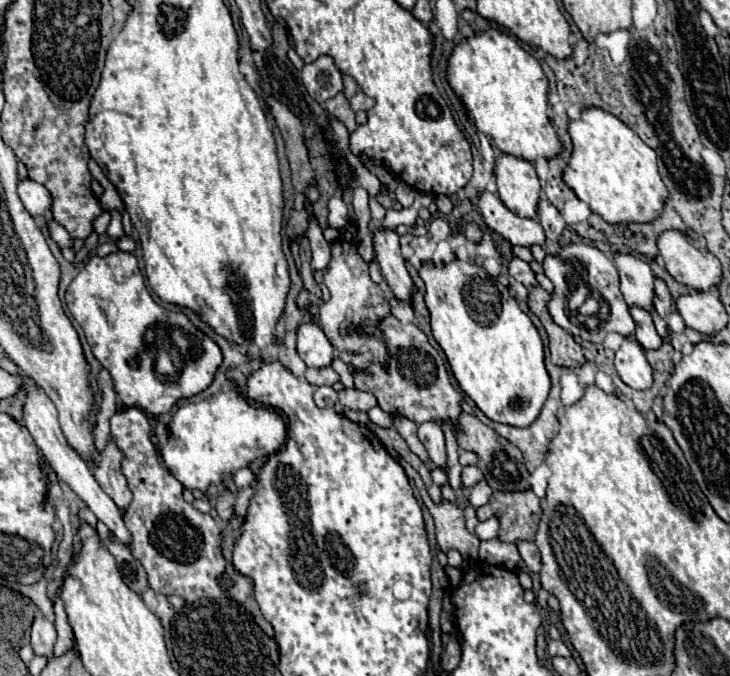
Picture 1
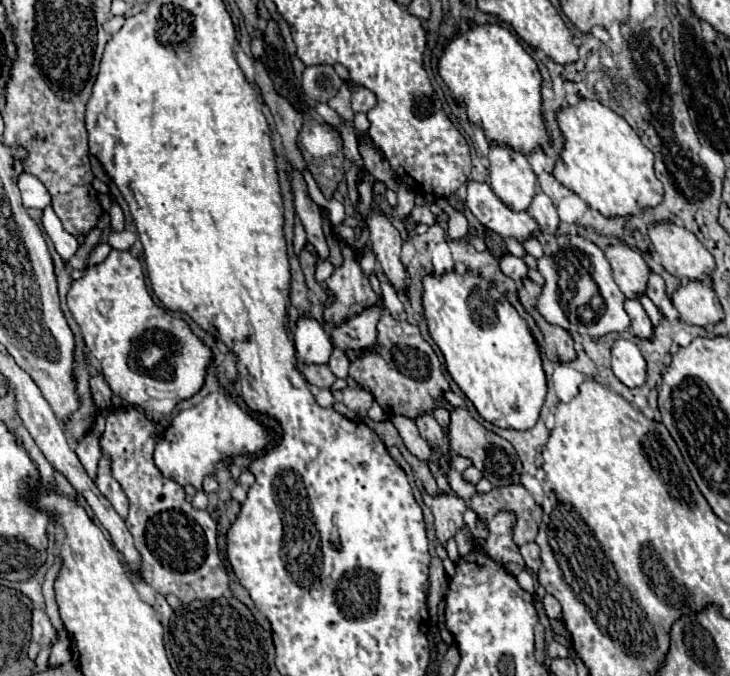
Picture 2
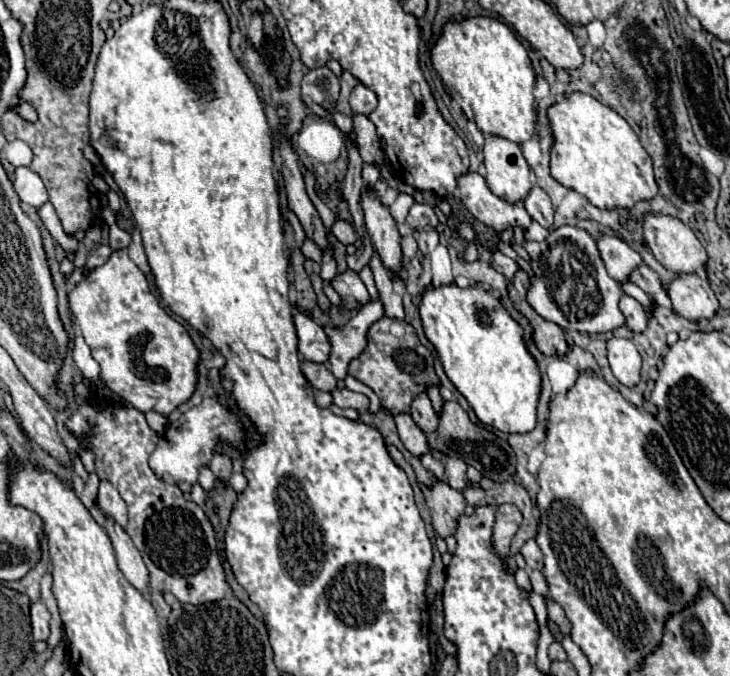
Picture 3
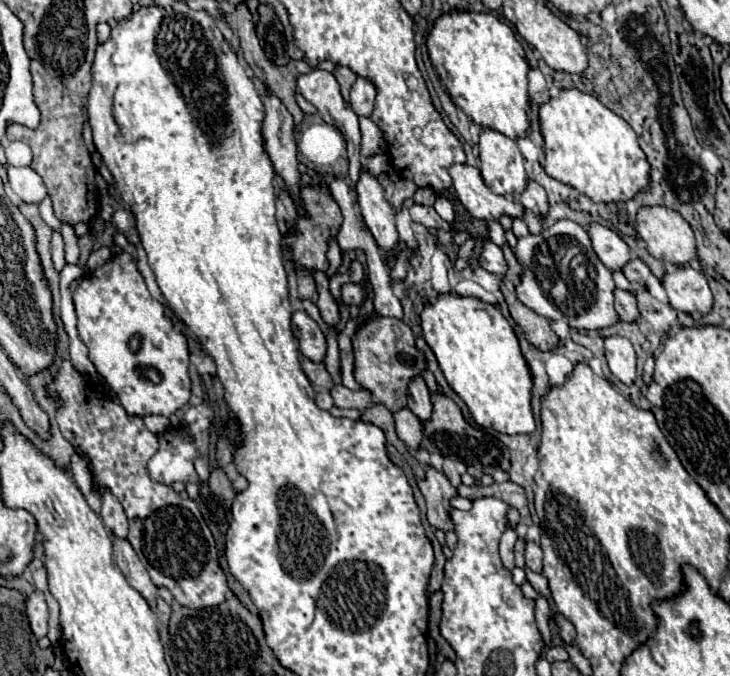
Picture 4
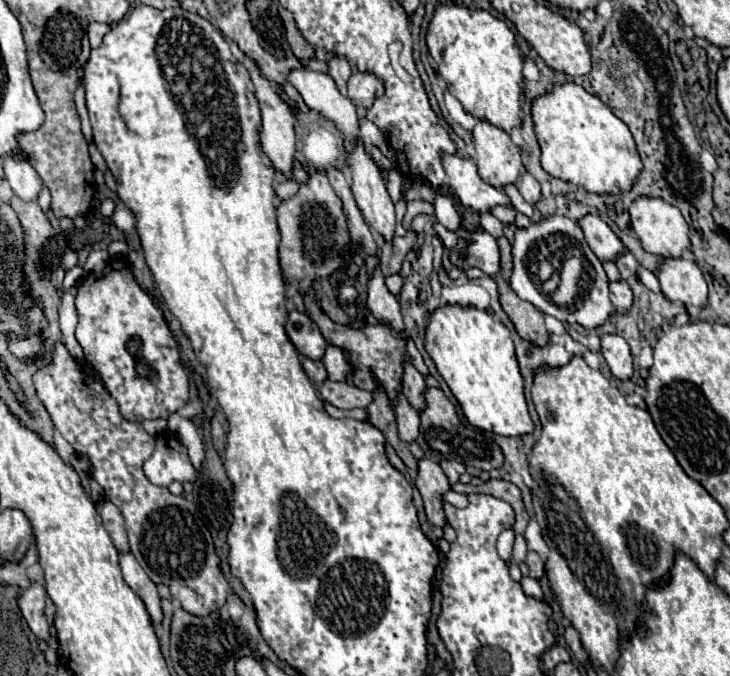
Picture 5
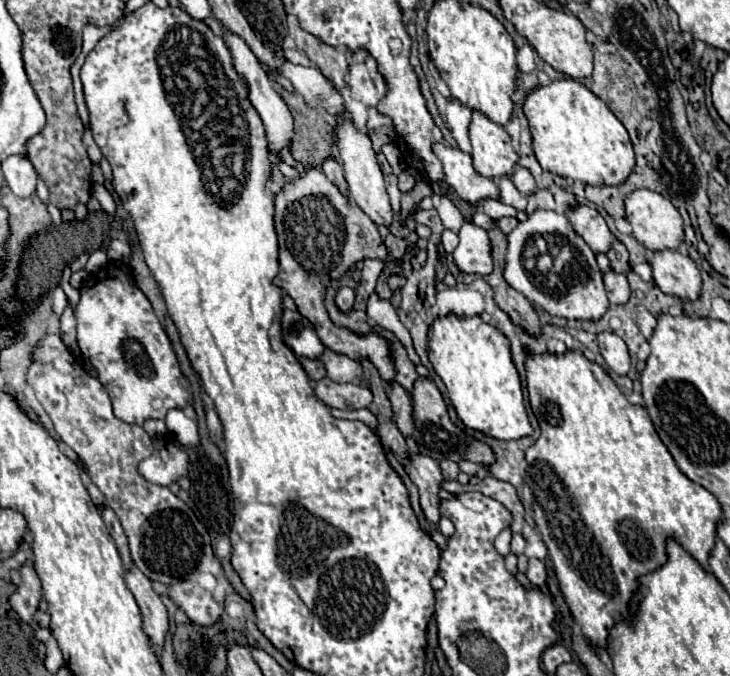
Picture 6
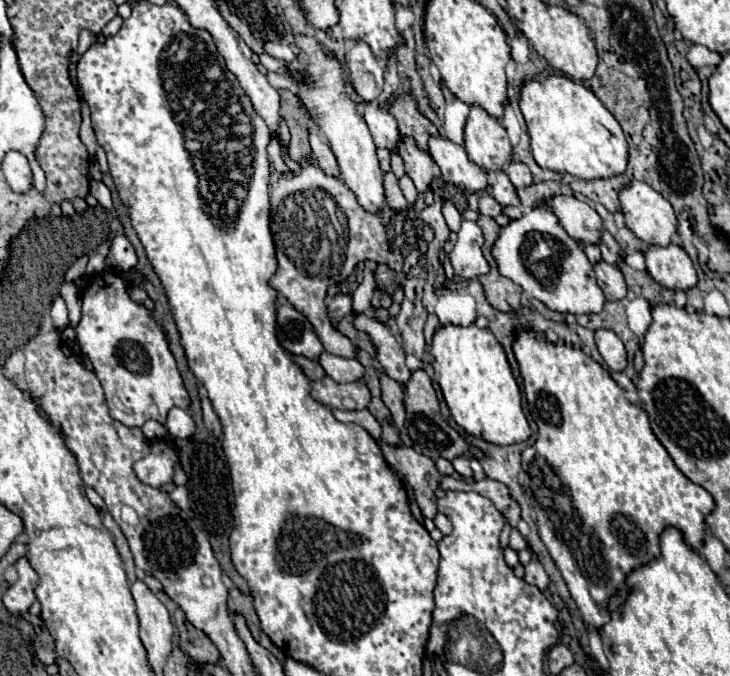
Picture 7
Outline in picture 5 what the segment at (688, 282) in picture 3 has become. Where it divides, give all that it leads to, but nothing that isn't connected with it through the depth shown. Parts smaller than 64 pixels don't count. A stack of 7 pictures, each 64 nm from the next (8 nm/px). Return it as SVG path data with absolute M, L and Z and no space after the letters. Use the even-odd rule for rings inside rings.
M662 258L656 270L656 278L668 300L696 308L702 308L706 304L706 280L692 260Z

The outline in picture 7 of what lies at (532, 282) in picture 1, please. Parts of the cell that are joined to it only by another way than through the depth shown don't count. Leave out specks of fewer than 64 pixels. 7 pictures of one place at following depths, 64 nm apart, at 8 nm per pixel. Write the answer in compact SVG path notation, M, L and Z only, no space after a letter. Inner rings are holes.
M462 222L462 228L458 230L458 240L454 244L454 250L450 252L450 262L458 278L470 280L490 270L482 254L482 244L484 244L484 238L478 224Z

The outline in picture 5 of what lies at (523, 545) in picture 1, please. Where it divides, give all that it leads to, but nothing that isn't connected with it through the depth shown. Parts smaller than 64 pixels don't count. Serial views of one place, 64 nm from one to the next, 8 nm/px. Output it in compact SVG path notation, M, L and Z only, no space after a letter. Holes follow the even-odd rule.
M530 552L528 556L526 556L526 564L528 564L528 568L530 568L530 578L534 578L534 580L540 580L542 576L544 576L544 562L540 560L540 556L538 554L534 554L534 552Z

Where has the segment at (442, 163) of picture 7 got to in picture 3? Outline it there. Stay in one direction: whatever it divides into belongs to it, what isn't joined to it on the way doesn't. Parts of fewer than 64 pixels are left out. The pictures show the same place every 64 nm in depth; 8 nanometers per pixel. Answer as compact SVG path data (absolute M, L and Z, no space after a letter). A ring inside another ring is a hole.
M478 172L458 176L458 190L462 204L470 210L470 214L476 220L492 226L496 232L502 232L506 226L528 228L532 220L522 204L510 204L492 194Z

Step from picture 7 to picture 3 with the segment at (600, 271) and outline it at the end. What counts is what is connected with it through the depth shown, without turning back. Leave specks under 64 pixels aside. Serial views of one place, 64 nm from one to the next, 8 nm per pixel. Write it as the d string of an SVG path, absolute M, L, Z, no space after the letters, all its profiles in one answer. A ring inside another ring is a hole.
M622 294L618 306L620 306L620 312L624 314L626 326L628 326L630 330L642 332L642 330L646 328L648 318L646 318L646 312L644 312L644 308L642 308L640 302L636 302L636 300L634 300L632 296L628 296L628 294Z

